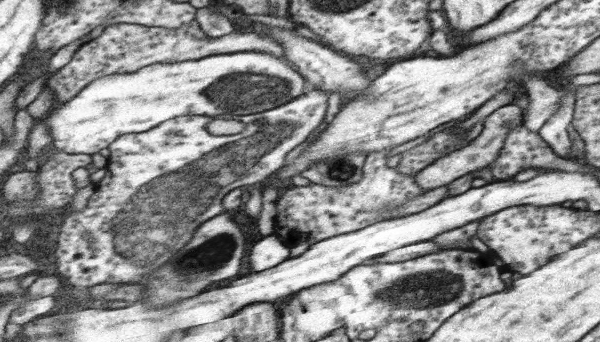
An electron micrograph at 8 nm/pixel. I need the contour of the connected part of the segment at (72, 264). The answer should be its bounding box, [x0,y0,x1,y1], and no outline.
[55,88,329,309]

